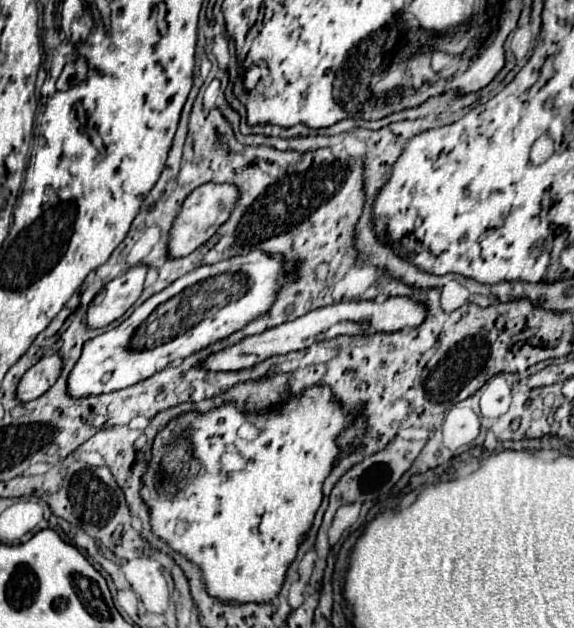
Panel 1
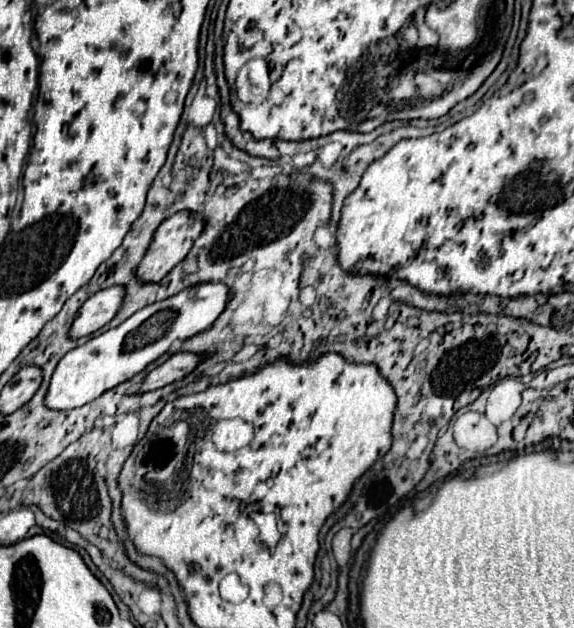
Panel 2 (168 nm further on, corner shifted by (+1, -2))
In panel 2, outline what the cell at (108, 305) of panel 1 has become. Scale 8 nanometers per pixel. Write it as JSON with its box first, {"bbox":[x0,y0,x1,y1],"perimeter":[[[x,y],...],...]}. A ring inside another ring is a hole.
{"bbox":[69,286,125,340],"perimeter":[[[113,286],[113,288],[105,288],[97,294],[93,294],[89,300],[85,300],[85,304],[79,308],[71,330],[69,330],[69,338],[77,340],[83,336],[89,336],[93,332],[97,332],[101,326],[105,326],[119,310],[121,302],[123,302],[123,294],[125,290],[121,286]]]}

